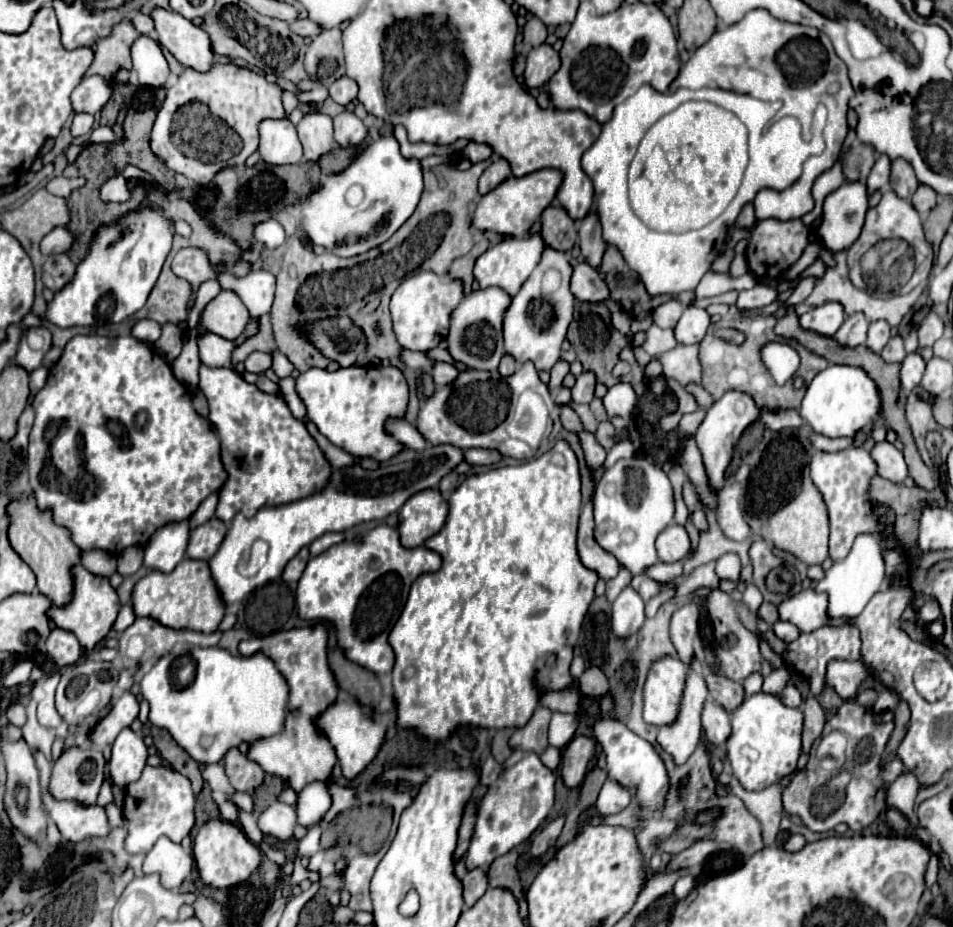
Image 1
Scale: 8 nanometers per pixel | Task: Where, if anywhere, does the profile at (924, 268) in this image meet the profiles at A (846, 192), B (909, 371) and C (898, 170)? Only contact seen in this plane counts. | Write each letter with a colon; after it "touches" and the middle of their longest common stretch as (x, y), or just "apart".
A: touches (861, 230)
B: apart
C: touches (898, 195)

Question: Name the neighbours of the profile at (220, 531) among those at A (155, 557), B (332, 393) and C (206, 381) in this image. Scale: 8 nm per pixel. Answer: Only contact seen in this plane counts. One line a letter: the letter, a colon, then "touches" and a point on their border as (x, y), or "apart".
A: touches (188, 543)
B: apart
C: touches (222, 520)

